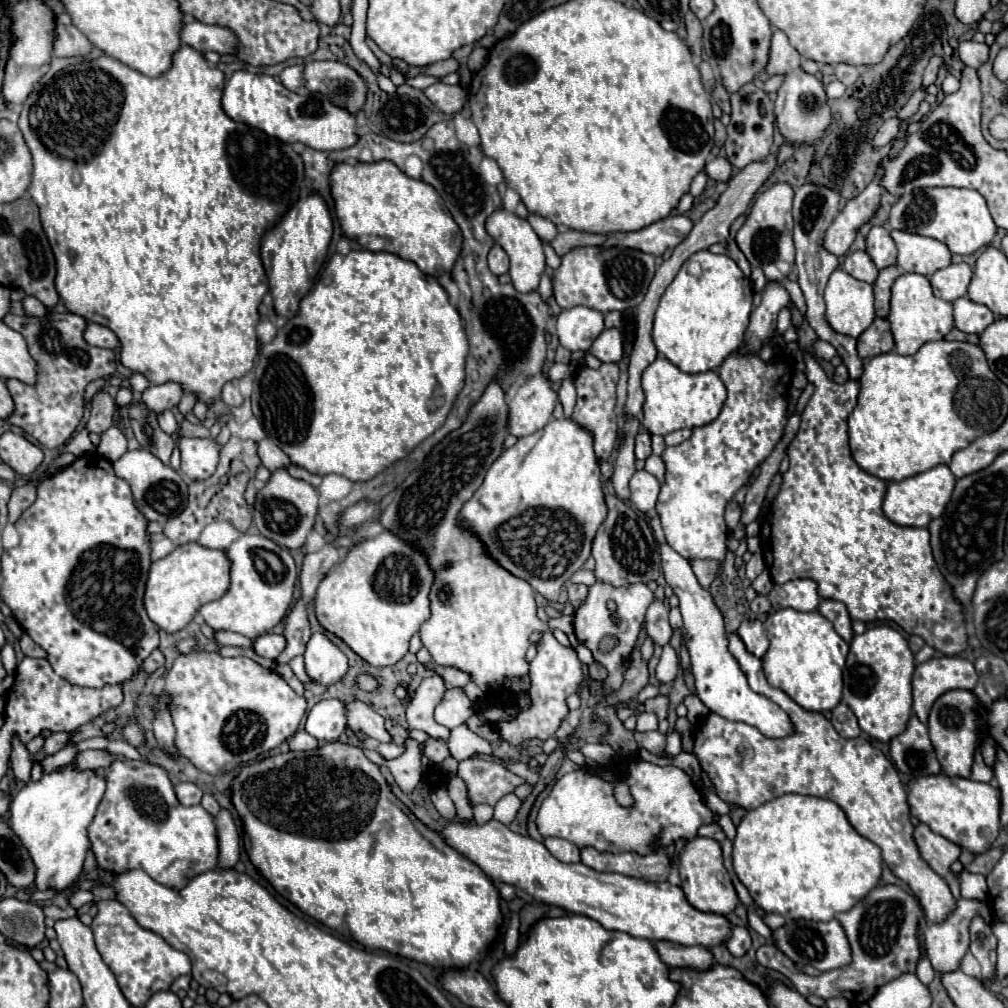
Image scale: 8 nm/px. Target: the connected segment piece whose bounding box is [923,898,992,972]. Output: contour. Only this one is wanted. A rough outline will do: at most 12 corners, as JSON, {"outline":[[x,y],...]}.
{"outline":[[957,898],[945,920],[925,924],[923,942],[937,972],[953,972],[969,948],[986,901]]}

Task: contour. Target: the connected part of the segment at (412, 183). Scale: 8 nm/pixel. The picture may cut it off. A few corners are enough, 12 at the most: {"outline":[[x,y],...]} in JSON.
{"outline":[[393,162],[337,164],[347,238],[439,278],[463,234]]}

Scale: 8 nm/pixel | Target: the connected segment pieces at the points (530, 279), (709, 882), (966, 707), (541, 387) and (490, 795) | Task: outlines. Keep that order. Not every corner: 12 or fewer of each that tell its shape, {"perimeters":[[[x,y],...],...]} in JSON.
{"perimeters":[[[499,208],[487,234],[507,252],[519,292],[533,292],[545,254],[531,224]],[[689,840],[679,860],[693,908],[721,914],[739,898],[717,840]],[[949,690],[929,712],[943,774],[971,776],[973,692]],[[529,378],[509,400],[509,434],[523,438],[551,420],[557,392]],[[459,762],[469,800],[495,806],[525,782],[501,764]]]}

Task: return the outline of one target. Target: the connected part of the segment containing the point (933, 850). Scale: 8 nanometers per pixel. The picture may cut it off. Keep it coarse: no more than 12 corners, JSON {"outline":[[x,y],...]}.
{"outline":[[919,822],[913,840],[921,858],[949,884],[953,896],[959,882],[949,866],[961,848]]}

